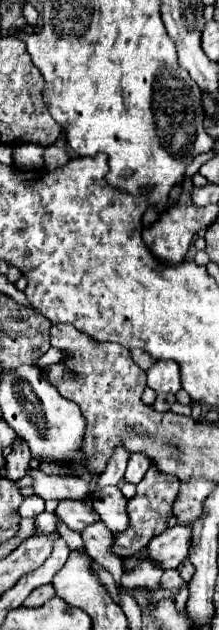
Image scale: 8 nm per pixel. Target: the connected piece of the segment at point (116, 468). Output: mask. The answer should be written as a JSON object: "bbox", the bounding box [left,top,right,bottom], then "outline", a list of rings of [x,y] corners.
{"bbox":[97,446,129,490],"outline":[[[117,446],[105,472],[99,476],[99,482],[97,482],[97,490],[101,490],[103,486],[111,486],[111,484],[119,484],[119,480],[123,478],[125,474],[125,466],[127,466],[127,460],[129,460],[129,452],[123,448],[123,446]]]}

